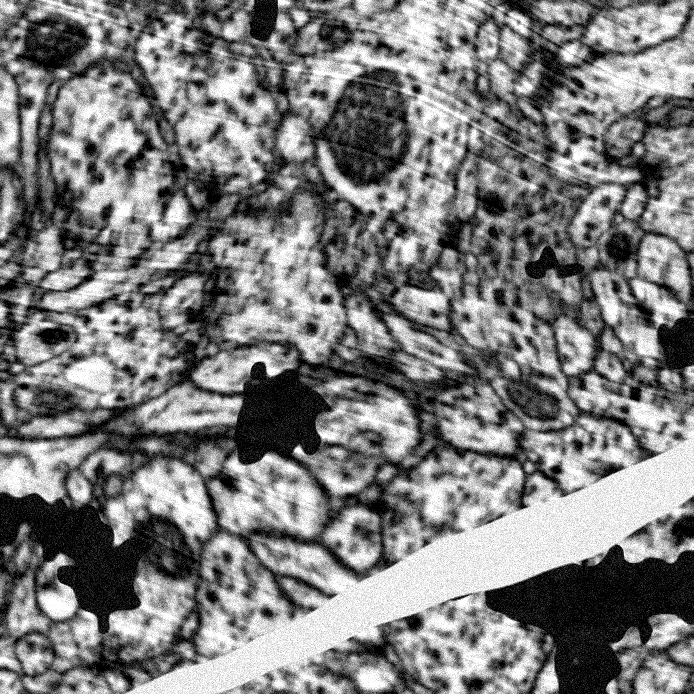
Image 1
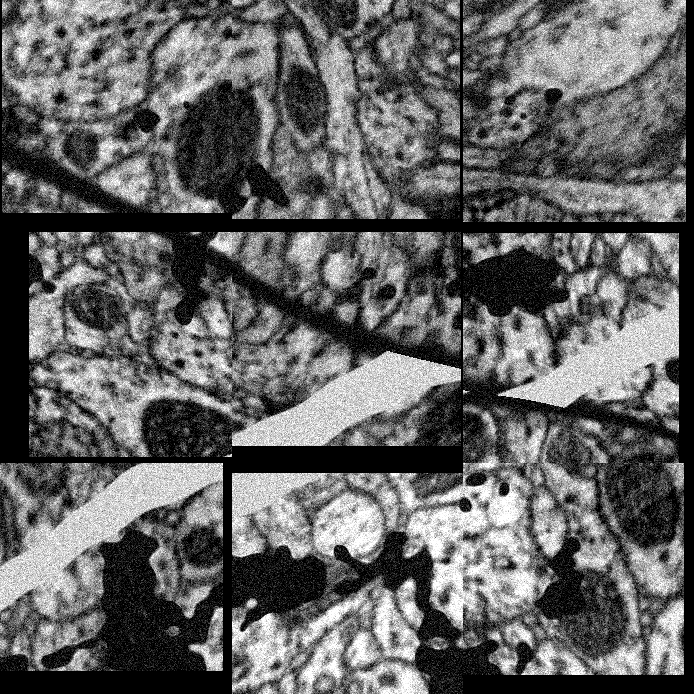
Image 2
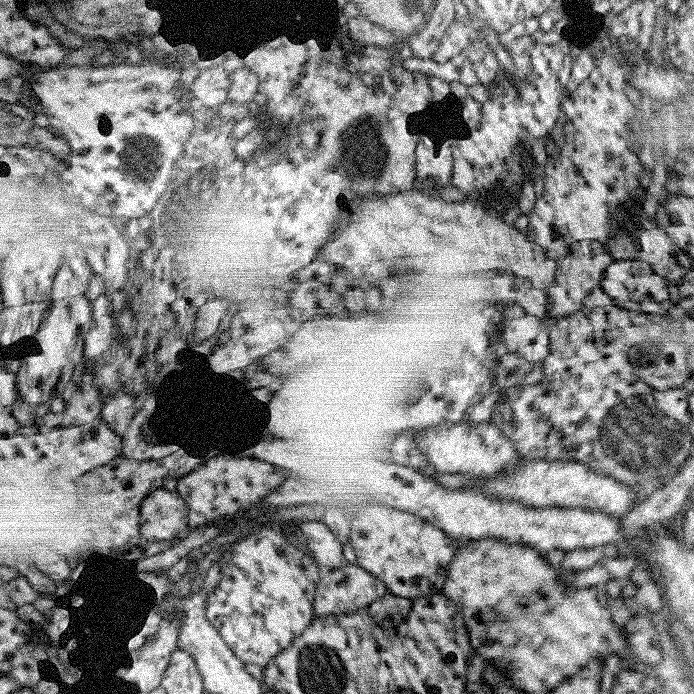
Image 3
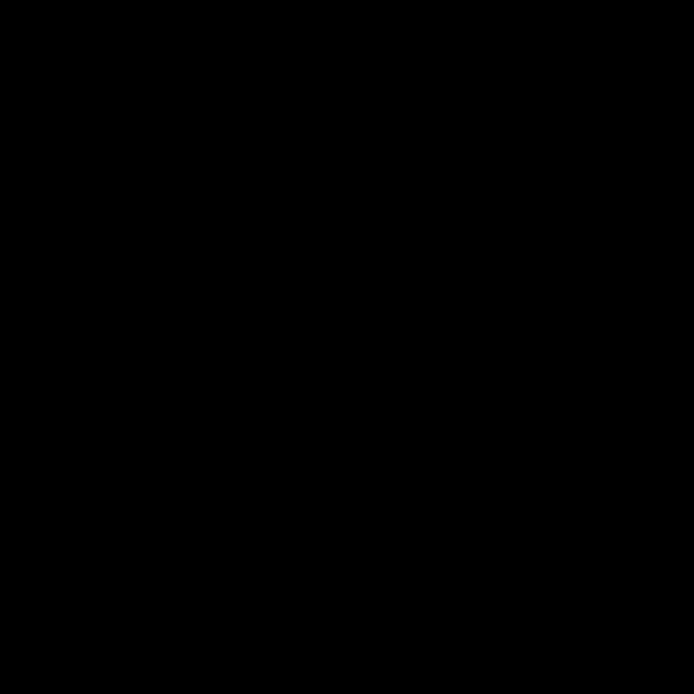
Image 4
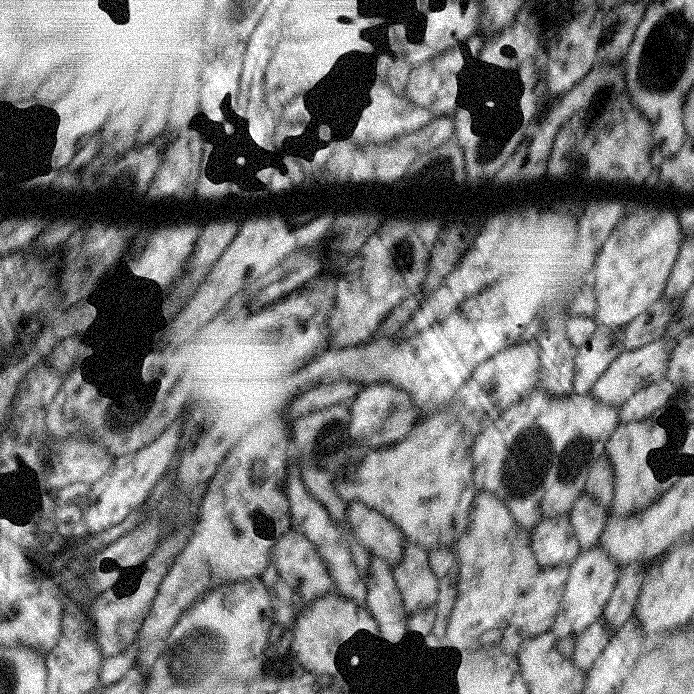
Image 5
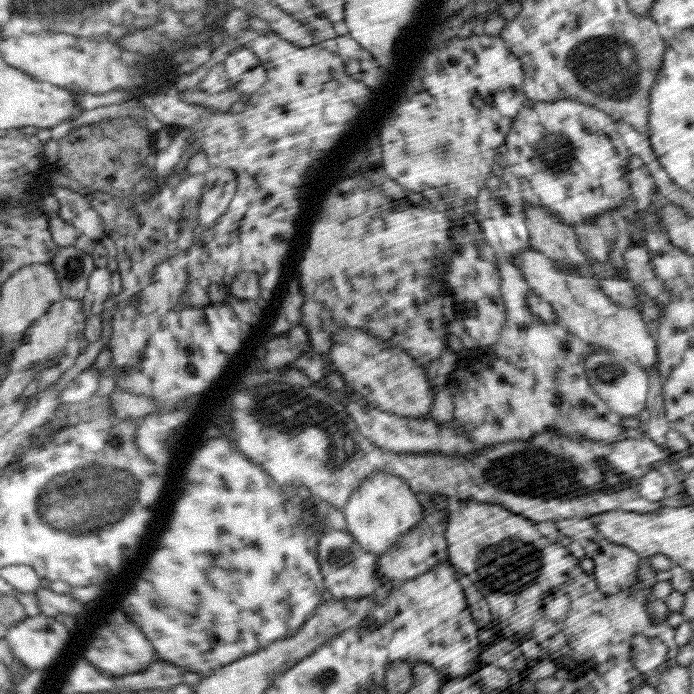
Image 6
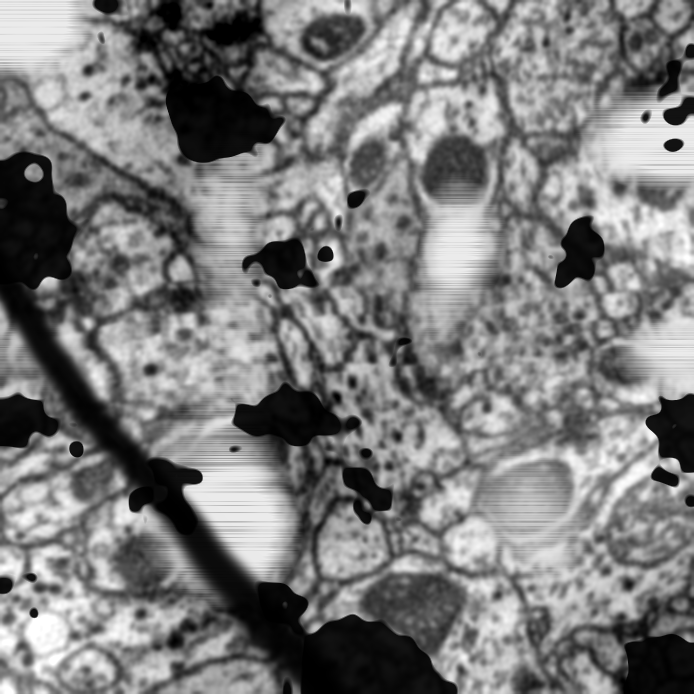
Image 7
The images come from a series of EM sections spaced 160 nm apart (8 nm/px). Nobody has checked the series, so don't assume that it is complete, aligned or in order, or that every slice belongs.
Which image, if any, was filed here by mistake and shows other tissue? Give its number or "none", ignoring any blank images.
5

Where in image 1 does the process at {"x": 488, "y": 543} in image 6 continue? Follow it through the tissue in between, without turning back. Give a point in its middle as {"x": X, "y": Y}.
{"x": 155, "y": 533}

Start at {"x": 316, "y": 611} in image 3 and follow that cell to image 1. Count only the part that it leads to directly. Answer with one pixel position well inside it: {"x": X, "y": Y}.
{"x": 314, "y": 565}

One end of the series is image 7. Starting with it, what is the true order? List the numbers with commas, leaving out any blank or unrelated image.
7, 2, 6, 1, 3

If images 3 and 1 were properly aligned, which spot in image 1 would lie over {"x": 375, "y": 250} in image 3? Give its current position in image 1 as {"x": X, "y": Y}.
{"x": 331, "y": 217}

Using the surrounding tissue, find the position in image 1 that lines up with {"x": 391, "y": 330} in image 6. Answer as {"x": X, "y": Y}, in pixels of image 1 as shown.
{"x": 256, "y": 323}

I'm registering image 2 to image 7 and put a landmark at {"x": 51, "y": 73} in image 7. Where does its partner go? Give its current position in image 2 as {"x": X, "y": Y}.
{"x": 658, "y": 19}

